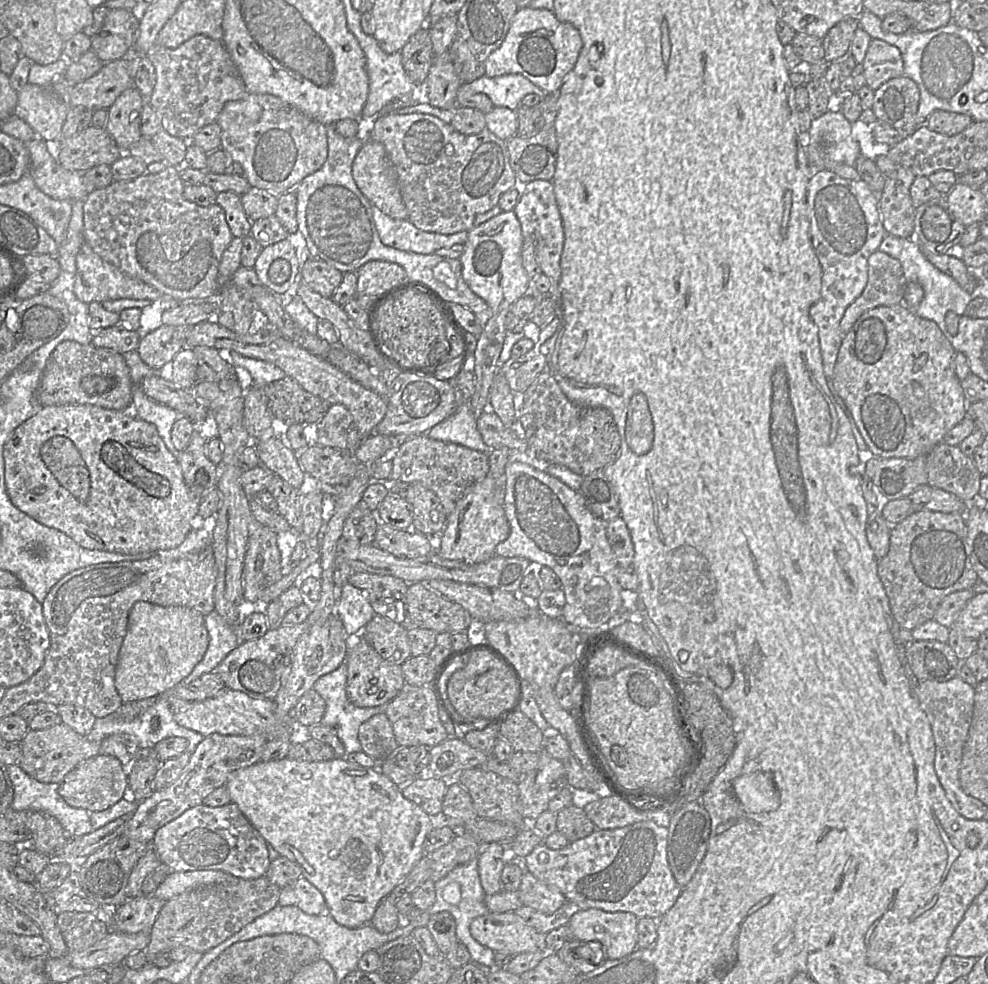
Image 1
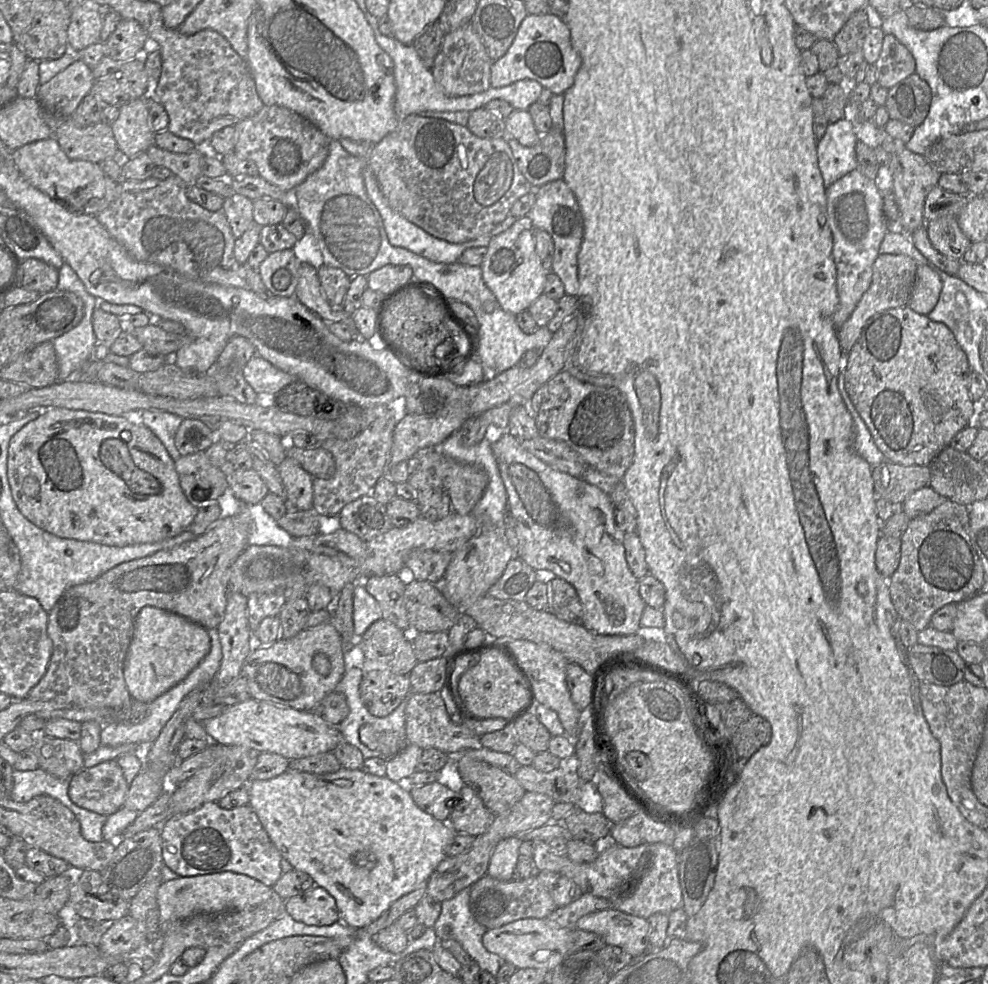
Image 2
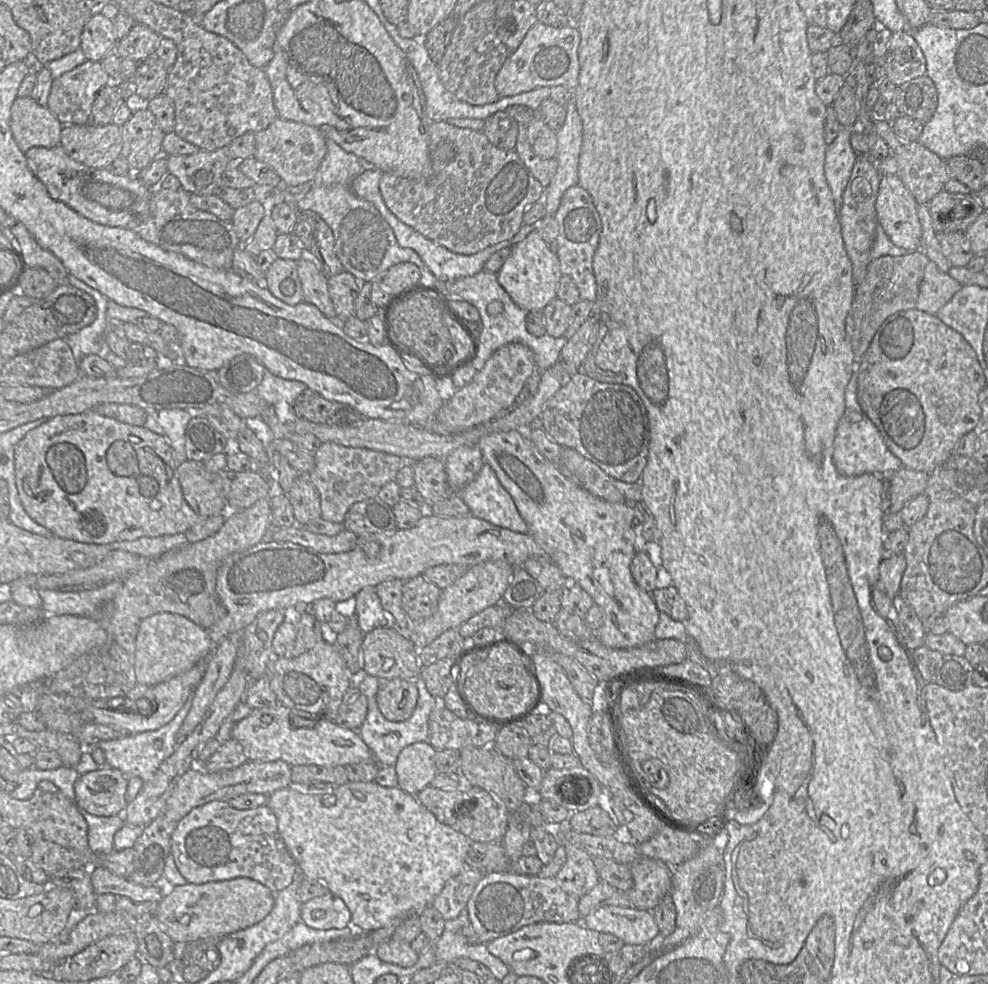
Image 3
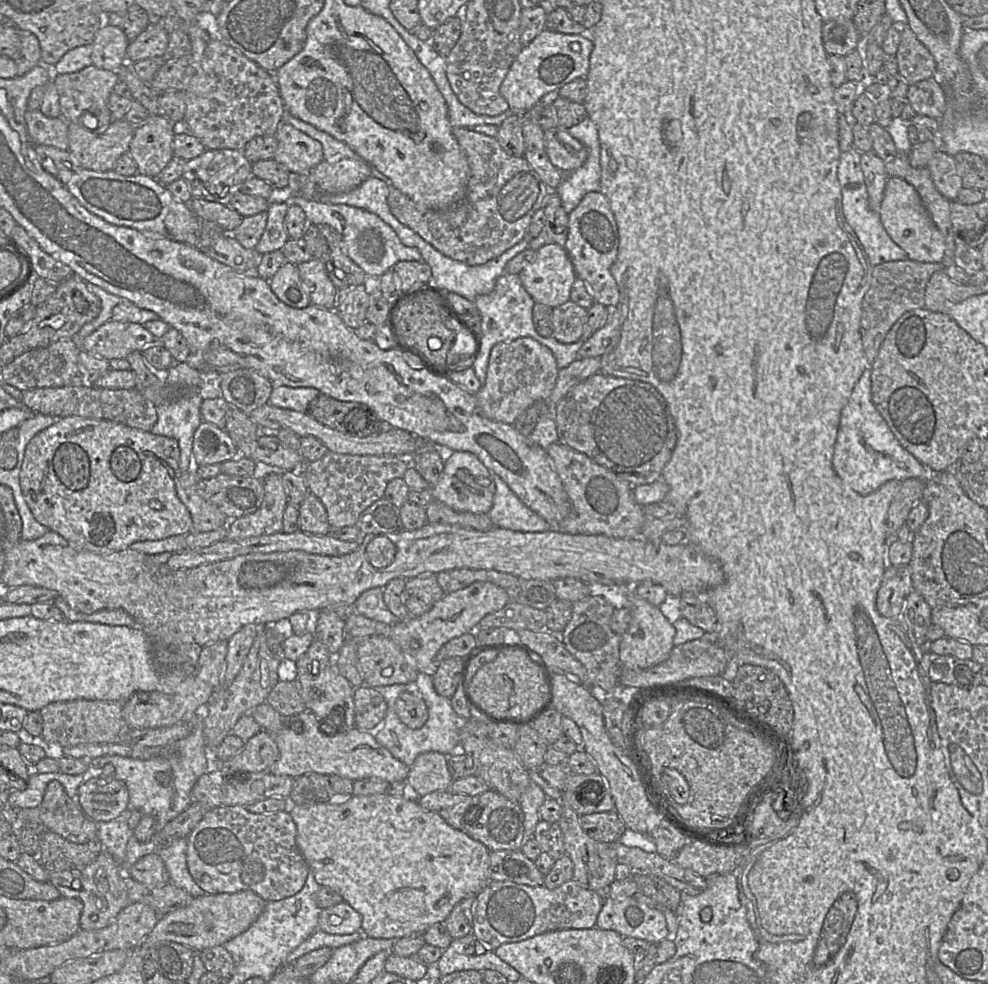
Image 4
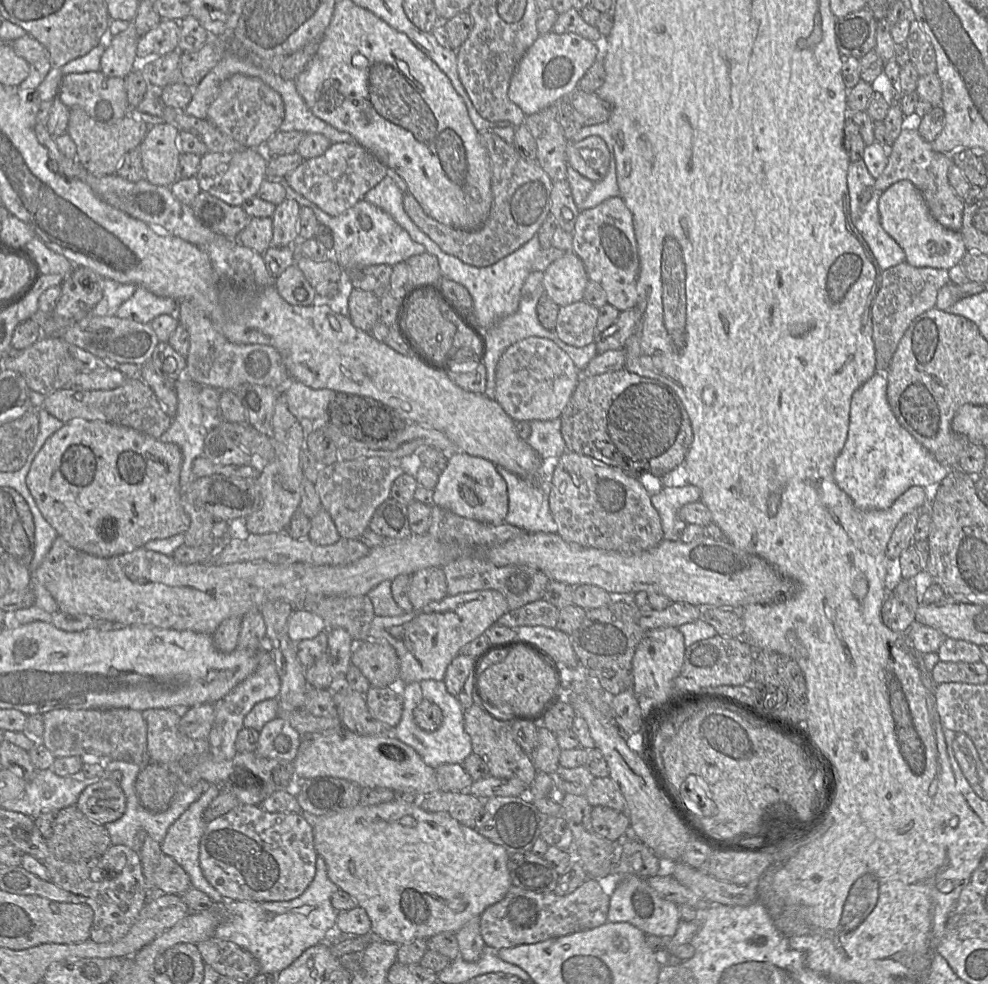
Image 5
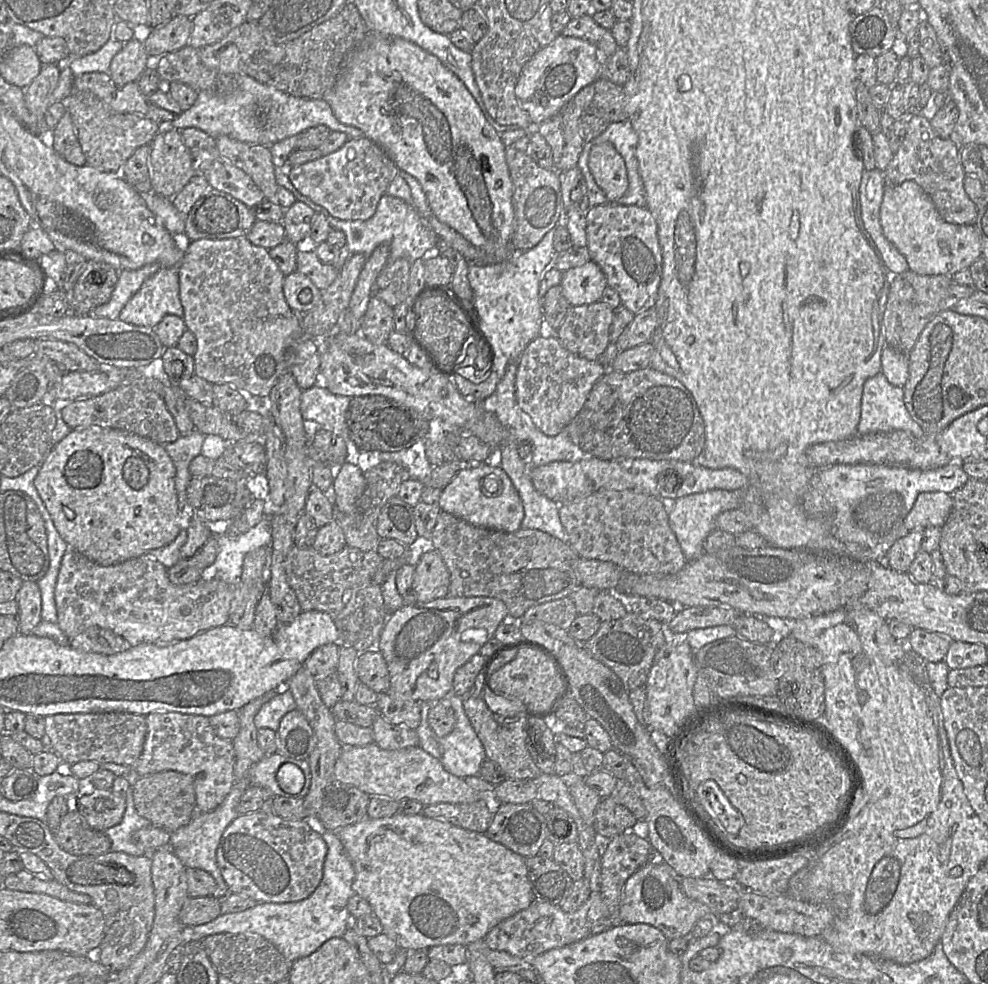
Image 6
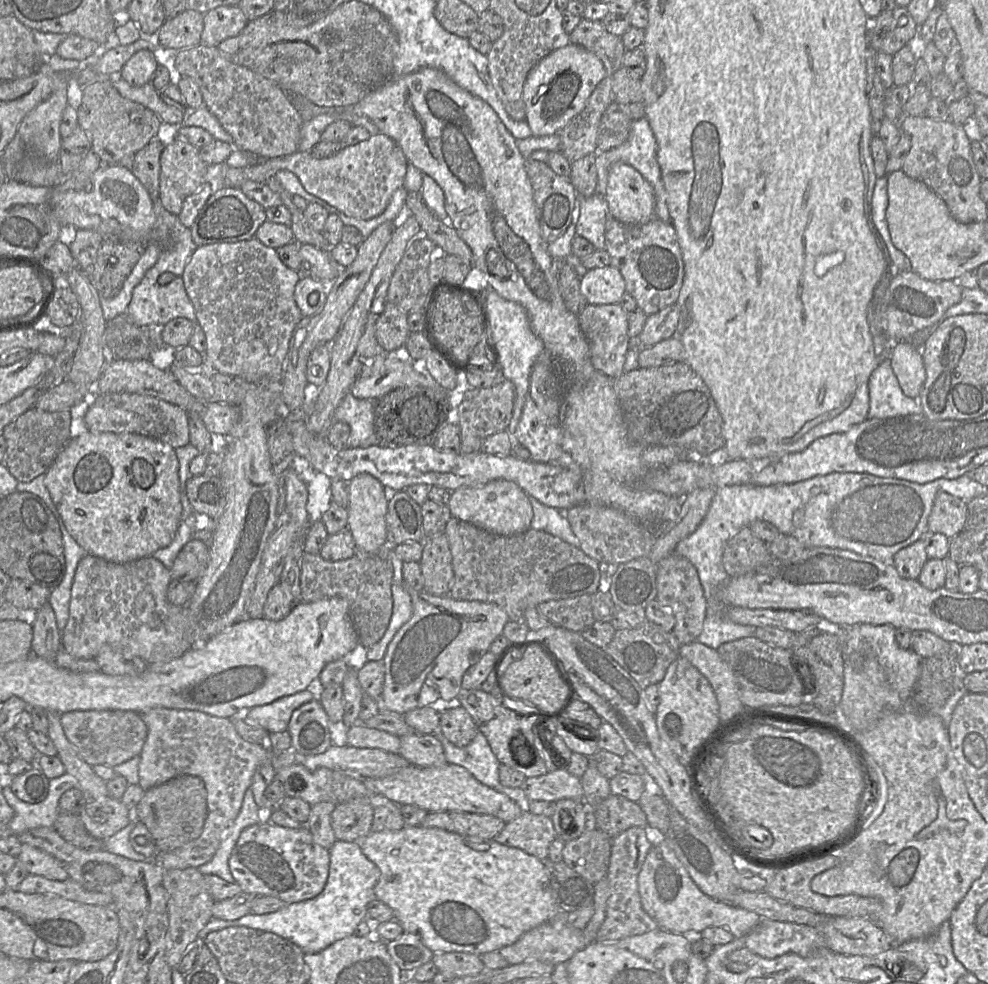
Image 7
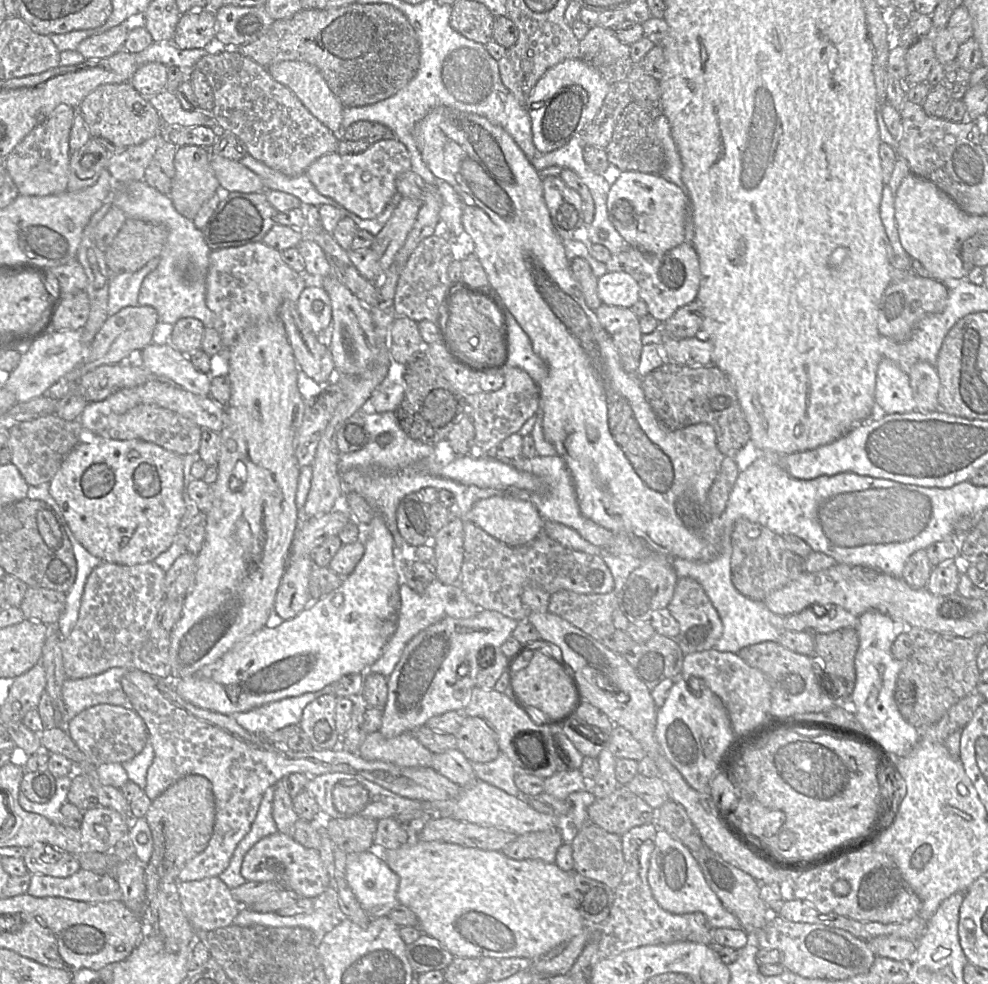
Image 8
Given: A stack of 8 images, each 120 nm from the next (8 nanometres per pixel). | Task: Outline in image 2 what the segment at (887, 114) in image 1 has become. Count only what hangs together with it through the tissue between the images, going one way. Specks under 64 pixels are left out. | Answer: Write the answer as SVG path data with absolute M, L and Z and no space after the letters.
M914 73L888 90L884 106L890 119L917 127L928 115L931 100L930 86Z

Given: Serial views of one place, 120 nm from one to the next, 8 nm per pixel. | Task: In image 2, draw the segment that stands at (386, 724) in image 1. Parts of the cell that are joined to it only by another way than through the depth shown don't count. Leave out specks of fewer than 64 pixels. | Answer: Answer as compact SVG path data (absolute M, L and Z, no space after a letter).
M364 725L359 731L360 741L371 750L380 752L380 758L387 761L407 745L405 733L379 733L370 725Z

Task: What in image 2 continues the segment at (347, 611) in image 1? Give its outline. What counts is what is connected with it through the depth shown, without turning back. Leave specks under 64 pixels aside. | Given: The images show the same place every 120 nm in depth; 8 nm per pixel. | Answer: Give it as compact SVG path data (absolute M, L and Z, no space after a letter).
M356 583L353 593L354 633L363 636L366 630L382 618L379 603L371 596L362 583Z

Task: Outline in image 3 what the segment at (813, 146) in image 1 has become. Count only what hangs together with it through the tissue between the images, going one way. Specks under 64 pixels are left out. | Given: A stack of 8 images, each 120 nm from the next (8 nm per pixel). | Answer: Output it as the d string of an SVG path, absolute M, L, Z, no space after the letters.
M842 128L836 139L827 145L825 154L824 173L833 195L837 215L842 206L844 190L858 158L850 141L853 130L856 129Z

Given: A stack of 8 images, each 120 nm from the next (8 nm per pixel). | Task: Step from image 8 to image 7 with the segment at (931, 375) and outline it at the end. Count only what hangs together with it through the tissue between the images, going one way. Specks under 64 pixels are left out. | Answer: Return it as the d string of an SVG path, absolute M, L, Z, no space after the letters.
M909 341L893 342L890 361L904 394L918 398L926 379L921 349Z

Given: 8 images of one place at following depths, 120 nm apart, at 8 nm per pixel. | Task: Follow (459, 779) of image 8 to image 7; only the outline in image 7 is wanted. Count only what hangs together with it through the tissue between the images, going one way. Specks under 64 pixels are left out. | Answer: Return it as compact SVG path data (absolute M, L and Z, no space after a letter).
M413 732L400 737L399 755L419 767L440 767L447 763L441 742L433 734Z

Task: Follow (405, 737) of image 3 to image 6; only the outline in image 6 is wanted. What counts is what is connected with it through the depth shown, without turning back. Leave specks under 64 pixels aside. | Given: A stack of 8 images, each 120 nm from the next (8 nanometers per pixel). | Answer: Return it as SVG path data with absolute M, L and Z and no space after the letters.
M449 694L444 699L440 700L443 703L449 703L454 710L456 716L456 723L454 729L446 736L438 736L430 727L428 723L428 709L430 702L422 703L421 720L419 726L415 729L419 737L419 746L438 759L443 767L451 774L462 779L468 776L479 776L479 769L481 763L486 759L484 747L474 731L469 718L467 717L463 708L463 698Z

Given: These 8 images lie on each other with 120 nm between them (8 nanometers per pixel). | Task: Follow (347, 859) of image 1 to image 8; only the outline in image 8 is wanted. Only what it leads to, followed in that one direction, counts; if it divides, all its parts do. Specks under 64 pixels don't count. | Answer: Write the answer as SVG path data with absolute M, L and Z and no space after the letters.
M412 837L412 840L397 849L378 851L381 859L399 877L397 899L400 904L410 908L418 917L420 930L429 936L436 938L454 957L483 958L491 957L498 960L511 957L523 957L535 960L556 946L568 941L581 933L586 926L584 918L579 911L579 893L576 889L571 872L560 869L555 863L547 863L542 860L525 859L515 860L507 857L501 851L482 850L479 848L463 847L458 844L421 841Z

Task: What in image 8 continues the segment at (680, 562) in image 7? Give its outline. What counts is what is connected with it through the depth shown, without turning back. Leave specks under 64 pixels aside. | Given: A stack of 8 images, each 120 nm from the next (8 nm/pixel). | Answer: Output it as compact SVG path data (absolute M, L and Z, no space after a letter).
M689 577L678 578L667 608L679 623L680 632L675 640L684 655L713 649L722 635L723 624L703 587L696 580Z

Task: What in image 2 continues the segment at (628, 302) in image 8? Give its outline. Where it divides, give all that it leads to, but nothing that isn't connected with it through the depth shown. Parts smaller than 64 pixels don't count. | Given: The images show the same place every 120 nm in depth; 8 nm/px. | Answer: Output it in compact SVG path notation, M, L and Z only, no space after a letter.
M527 216L516 219L506 231L493 236L480 268L486 286L500 307L513 315L526 311L543 294L547 271L535 250L534 226Z

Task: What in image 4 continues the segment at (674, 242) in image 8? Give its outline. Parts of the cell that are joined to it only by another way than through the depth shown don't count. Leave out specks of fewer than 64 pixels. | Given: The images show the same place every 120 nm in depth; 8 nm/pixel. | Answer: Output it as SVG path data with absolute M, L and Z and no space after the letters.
M565 129L545 130L544 137L549 160L562 172L569 173L582 166L587 160L587 148Z

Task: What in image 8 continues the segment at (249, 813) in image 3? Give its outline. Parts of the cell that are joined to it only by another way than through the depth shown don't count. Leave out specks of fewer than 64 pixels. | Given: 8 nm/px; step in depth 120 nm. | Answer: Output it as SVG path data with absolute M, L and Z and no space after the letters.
M279 831L262 838L250 848L243 858L241 875L248 882L274 881L299 897L311 899L317 898L329 886L329 876L319 850L306 848L292 836Z

